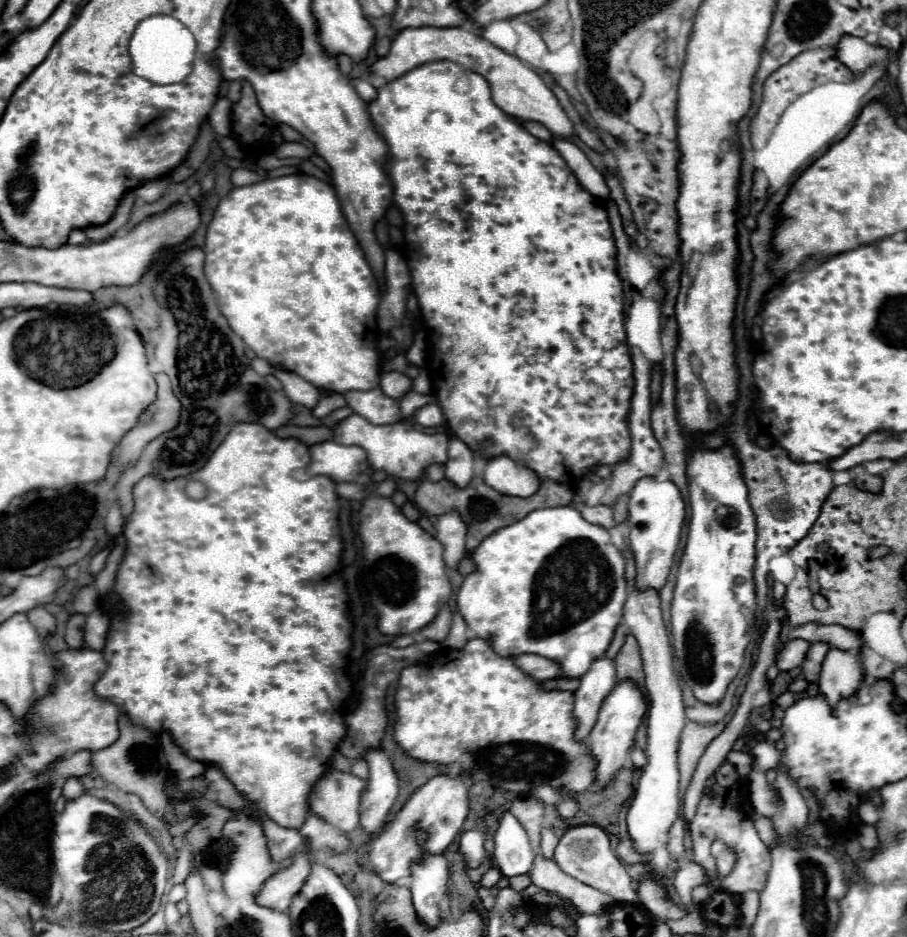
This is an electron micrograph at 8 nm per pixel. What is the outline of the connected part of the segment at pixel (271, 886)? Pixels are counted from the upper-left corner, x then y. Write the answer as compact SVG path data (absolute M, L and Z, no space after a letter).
M296 855L290 867L280 869L264 883L264 889L256 897L258 905L286 911L290 899L294 899L302 883L306 883L306 875L310 875L310 855Z

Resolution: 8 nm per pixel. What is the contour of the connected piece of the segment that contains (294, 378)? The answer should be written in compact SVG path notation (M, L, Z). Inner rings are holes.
M278 369L274 375L282 383L284 393L288 395L288 399L292 403L308 407L308 409L316 407L316 403L320 399L320 391L312 383L308 383L302 377L298 377L296 373L290 373L290 371L284 371L284 369Z

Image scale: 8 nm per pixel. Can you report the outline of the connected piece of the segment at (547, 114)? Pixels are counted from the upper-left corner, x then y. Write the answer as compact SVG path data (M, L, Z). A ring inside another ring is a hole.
M418 27L412 31L400 31L394 37L388 55L372 63L370 75L382 77L388 83L390 79L398 79L398 75L404 75L406 71L412 71L414 67L432 61L452 61L482 75L490 83L494 103L498 103L498 107L502 107L502 111L506 111L508 115L538 121L546 125L554 135L562 135L562 137L574 135L572 121L566 117L564 109L560 107L552 89L546 87L542 77L532 67L522 63L516 55L508 55L506 51L494 47L480 35L472 33L472 29L468 27L448 27L448 29Z

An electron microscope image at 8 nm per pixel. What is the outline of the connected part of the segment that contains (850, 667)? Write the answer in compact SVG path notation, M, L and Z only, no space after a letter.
M830 649L826 653L822 673L820 673L820 695L826 695L826 703L834 707L834 703L848 699L862 685L862 669L860 659L852 653Z

